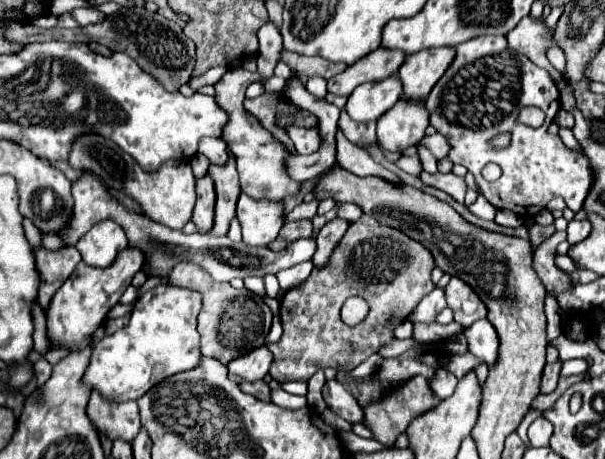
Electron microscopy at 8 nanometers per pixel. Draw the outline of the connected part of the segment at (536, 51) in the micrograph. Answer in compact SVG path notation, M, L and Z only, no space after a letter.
M529 16L523 18L519 26L507 34L507 40L515 52L525 54L533 64L546 69L556 83L563 80L563 76L545 56L545 44L553 44L553 32L547 30L543 20L535 22Z

